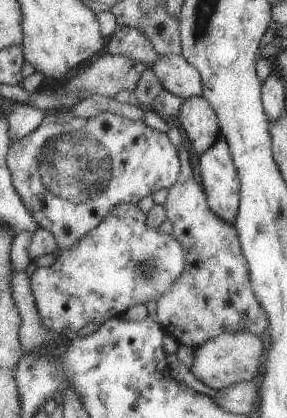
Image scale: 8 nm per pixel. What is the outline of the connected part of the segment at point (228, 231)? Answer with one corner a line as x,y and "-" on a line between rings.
184,144
178,148
180,174
168,188
162,207
165,218
171,222
170,234
186,251
186,265
169,292
157,298
157,322
164,326
165,334
192,349
220,334
245,331
259,335
267,328
267,314
252,290
248,262
240,250
235,227
209,210
208,197
193,176

